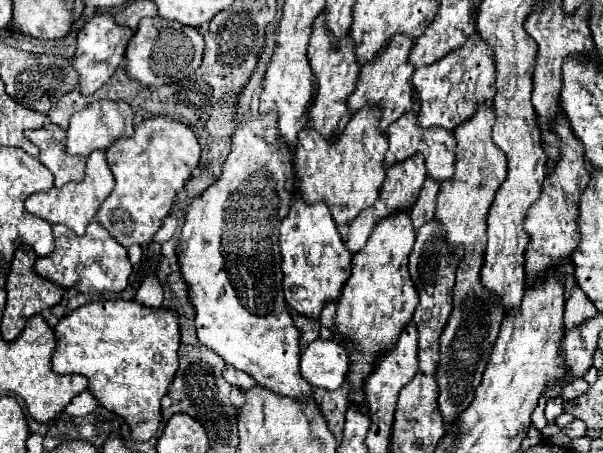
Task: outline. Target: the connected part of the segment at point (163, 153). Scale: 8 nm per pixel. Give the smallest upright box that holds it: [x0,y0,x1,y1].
[97,116,201,248]

